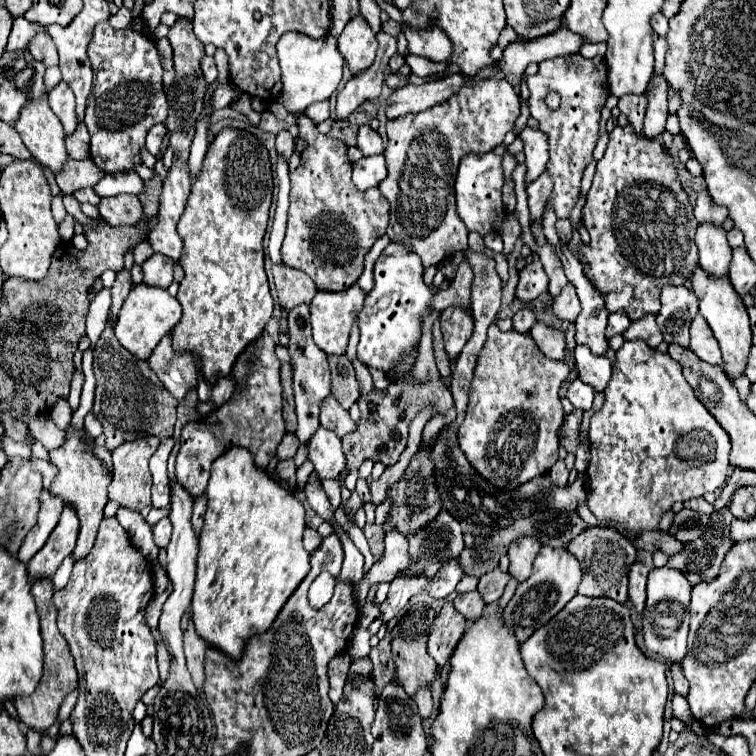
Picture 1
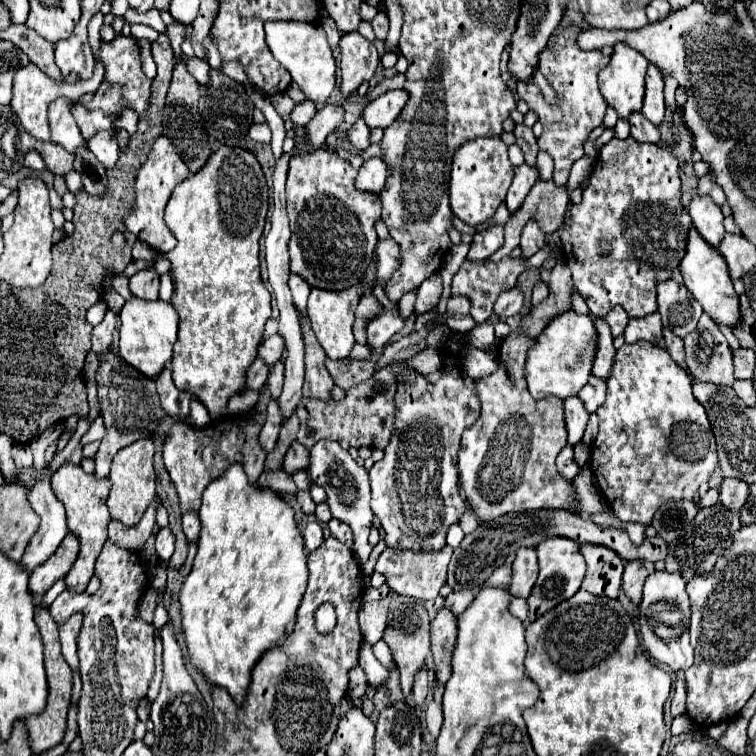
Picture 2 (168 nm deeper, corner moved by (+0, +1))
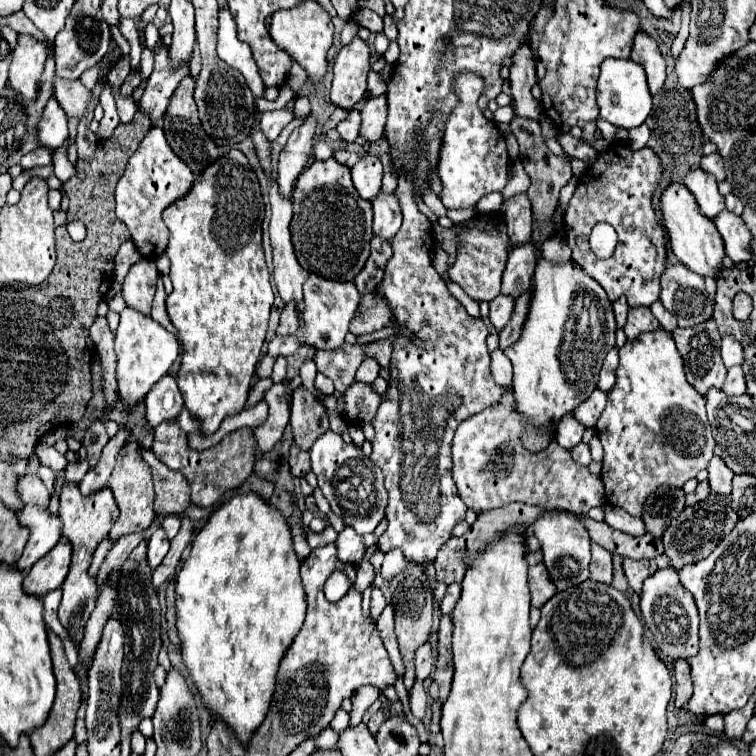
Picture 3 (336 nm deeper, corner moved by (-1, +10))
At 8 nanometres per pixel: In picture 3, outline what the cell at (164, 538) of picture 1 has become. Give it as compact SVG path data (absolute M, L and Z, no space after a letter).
M160 527L160 529L154 531L154 535L148 541L148 563L150 563L152 569L156 569L162 563L162 559L168 553L168 549L170 549L170 541L166 539L164 529Z

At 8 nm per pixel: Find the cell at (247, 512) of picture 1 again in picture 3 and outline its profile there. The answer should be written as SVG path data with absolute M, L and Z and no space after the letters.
M248 491L248 493L238 493L238 495L230 497L230 501L220 505L210 515L206 525L194 537L192 553L184 561L184 565L178 573L178 579L176 579L176 615L178 615L176 627L178 627L178 633L180 633L180 641L182 641L182 657L184 657L184 663L186 663L188 671L190 671L190 675L192 675L192 679L194 679L194 683L196 683L200 695L202 695L202 701L206 703L206 707L212 711L214 717L220 717L222 721L228 721L228 725L232 723L236 735L240 735L240 741L248 741L248 737L264 721L266 711L270 707L272 693L274 693L274 683L276 683L276 665L280 663L280 657L284 657L284 649L288 649L288 645L292 643L292 637L296 637L296 633L300 631L300 625L304 623L304 615L306 615L306 593L304 593L302 579L300 579L300 559L294 551L292 529L290 529L286 517L280 513L280 509L272 507L258 493Z

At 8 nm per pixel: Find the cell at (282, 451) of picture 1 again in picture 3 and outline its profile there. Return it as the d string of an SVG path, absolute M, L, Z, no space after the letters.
M296 445L290 449L290 471L294 477L304 477L310 471L310 455Z

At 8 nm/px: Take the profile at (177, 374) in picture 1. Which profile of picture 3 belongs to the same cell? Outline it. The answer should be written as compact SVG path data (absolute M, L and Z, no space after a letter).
M164 375L146 395L146 419L150 427L158 427L166 419L176 419L184 409L184 399L172 375Z

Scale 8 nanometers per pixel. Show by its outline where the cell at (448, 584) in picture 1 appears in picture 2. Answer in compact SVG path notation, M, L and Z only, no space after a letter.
M445 546L439 552L411 552L411 550L391 550L385 548L385 552L379 556L375 564L375 572L383 574L387 578L387 584L391 592L403 594L403 596L419 596L419 600L433 600L439 594L439 588L447 580L447 564L451 560L453 548Z

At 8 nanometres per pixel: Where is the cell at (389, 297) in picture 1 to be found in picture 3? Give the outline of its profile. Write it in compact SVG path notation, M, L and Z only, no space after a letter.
M378 193L372 199L372 207L374 207L374 237L392 239L402 225L402 213L396 195Z

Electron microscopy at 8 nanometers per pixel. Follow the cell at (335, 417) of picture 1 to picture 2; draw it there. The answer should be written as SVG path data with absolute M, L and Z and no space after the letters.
M299 314L299 322L301 322L301 334L303 334L303 342L305 342L305 382L303 382L303 396L311 396L311 398L323 398L323 400L331 400L331 376L325 368L325 350L319 346L309 320L303 318L303 314Z

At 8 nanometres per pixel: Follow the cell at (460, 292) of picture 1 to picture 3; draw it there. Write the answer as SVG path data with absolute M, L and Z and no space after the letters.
M344 343L342 347L332 349L332 351L316 351L314 363L316 363L318 371L322 371L324 375L328 375L334 381L336 397L340 397L342 389L354 381L354 375L366 357L366 353L364 353L366 347L368 347L368 343L354 343L354 345Z

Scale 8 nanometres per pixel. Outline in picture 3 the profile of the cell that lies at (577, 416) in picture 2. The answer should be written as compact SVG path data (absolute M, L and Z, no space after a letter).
M566 415L560 419L558 429L556 429L556 441L564 447L564 449L572 449L574 445L578 445L582 441L586 427L574 417L574 415Z

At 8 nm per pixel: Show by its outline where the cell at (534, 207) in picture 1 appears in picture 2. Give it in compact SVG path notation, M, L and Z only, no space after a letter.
M527 222L521 234L521 258L531 258L545 244L545 234L539 230L537 222Z

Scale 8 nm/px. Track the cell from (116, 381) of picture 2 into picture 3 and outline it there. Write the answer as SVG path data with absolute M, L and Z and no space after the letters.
M120 427L118 433L116 433L112 439L108 439L108 443L106 443L104 449L102 449L102 455L100 455L96 467L90 469L90 471L84 475L82 483L80 483L80 489L82 489L84 495L94 493L94 491L102 489L102 487L108 483L108 477L110 477L110 473L112 473L112 469L114 469L116 455L118 455L120 447L126 443L126 439L130 437L130 433L132 433L130 427Z

